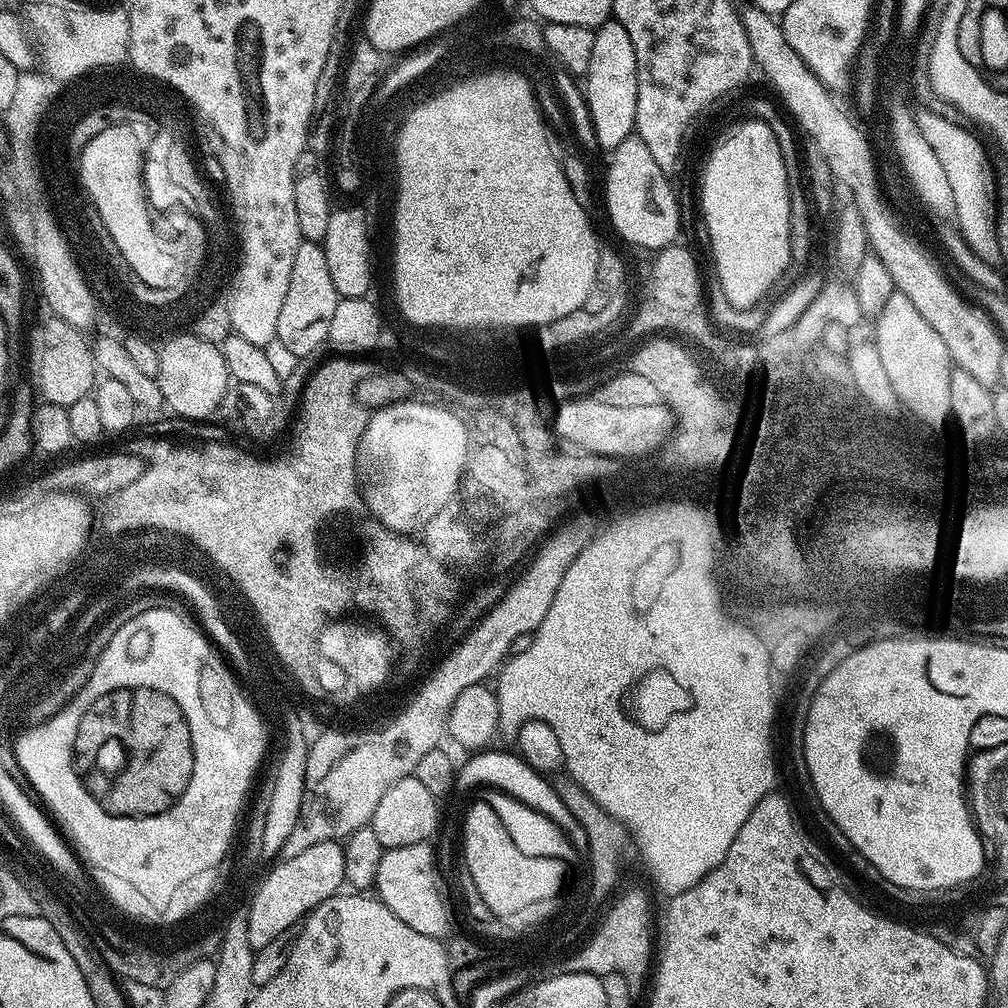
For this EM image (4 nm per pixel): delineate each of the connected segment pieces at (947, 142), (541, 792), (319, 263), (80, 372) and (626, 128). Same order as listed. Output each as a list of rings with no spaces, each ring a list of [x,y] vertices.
[[[915,112],[922,137],[930,144],[932,150],[942,162],[950,181],[951,193],[954,194],[955,221],[968,249],[978,258],[989,262],[1001,259],[996,229],[996,174],[994,164],[988,161],[988,152],[980,145],[982,129],[970,122],[958,122],[952,118],[954,126],[946,124],[944,118],[936,118],[926,112]]]
[[[480,750],[469,758],[465,764],[459,765],[456,773],[455,787],[483,789],[485,786],[499,788],[507,792],[515,800],[521,801],[524,805],[538,810],[543,816],[547,816],[567,834],[568,840],[575,846],[577,855],[586,856],[589,852],[589,842],[586,831],[575,820],[572,812],[560,801],[560,797],[553,790],[551,783],[541,773],[535,772],[526,761],[521,760],[519,755],[508,752],[492,752],[493,750]]]
[[[301,239],[294,254],[294,267],[290,270],[290,287],[282,301],[282,310],[278,313],[276,339],[281,340],[294,355],[301,358],[307,358],[311,352],[325,347],[330,318],[334,315],[334,306],[338,306],[340,299],[342,297],[334,290],[334,282],[330,278],[323,243]]]
[[[49,319],[42,321],[28,340],[28,372],[32,375],[30,384],[43,403],[60,404],[67,409],[78,402],[78,398],[86,398],[95,389],[98,369],[92,356],[93,345],[84,337],[87,335],[69,322]]]
[[[610,18],[594,31],[590,70],[583,77],[582,91],[590,110],[596,143],[601,149],[617,148],[627,136],[633,135],[638,102],[638,66],[634,62],[630,34],[626,34],[626,29],[615,18]]]

